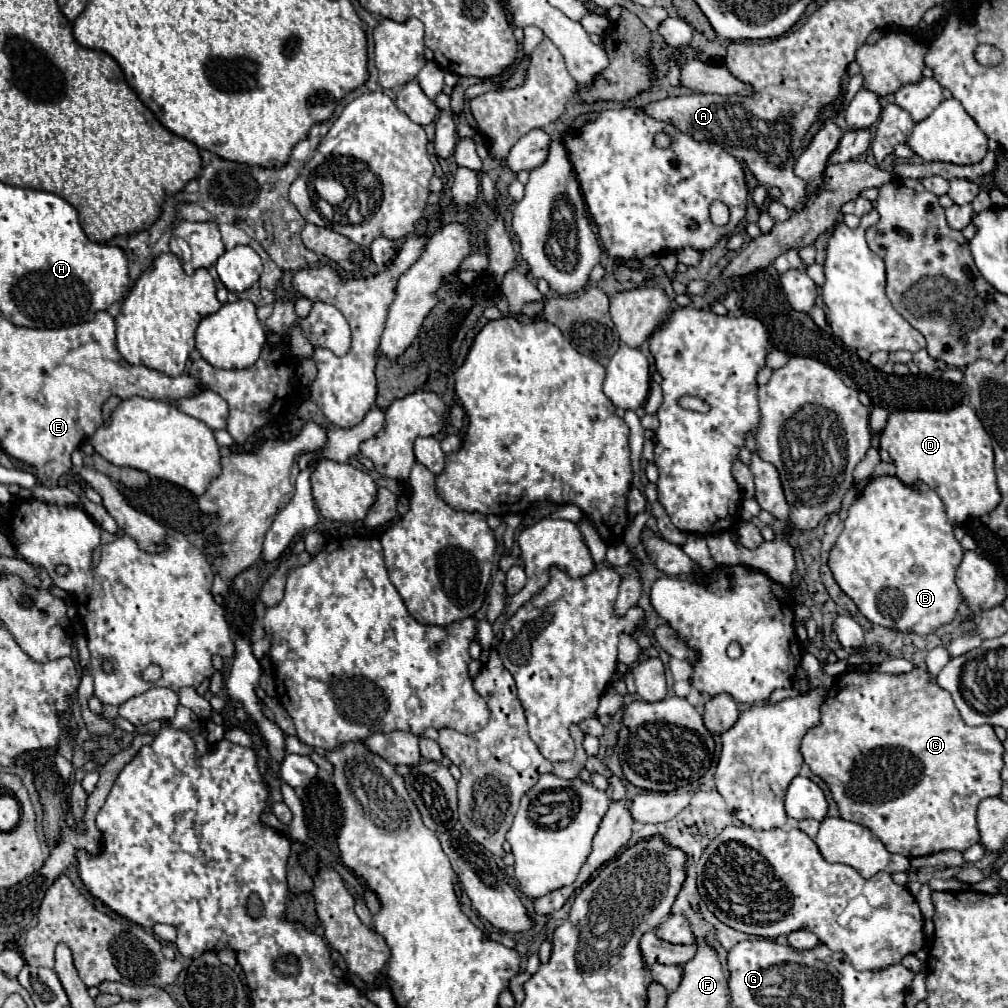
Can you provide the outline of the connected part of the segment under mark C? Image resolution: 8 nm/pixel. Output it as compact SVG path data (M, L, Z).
M914 668L908 674L878 674L878 672L856 672L856 670L848 670L840 676L834 678L832 688L820 708L822 718L820 718L820 726L814 726L806 732L804 740L802 740L802 756L804 762L810 766L812 774L820 776L826 784L828 790L834 798L834 802L838 804L840 816L844 820L850 822L858 822L866 828L870 828L880 840L882 844L896 854L902 854L906 858L916 858L916 856L926 856L932 852L944 852L944 850L958 850L964 852L966 848L970 848L972 844L976 844L980 840L978 834L978 826L976 826L976 806L978 802L988 796L998 796L1000 794L1000 770L1002 770L1002 742L996 738L994 730L990 726L968 726L966 722L962 722L962 716L958 714L950 694L946 690L942 690L930 676L928 672Z

